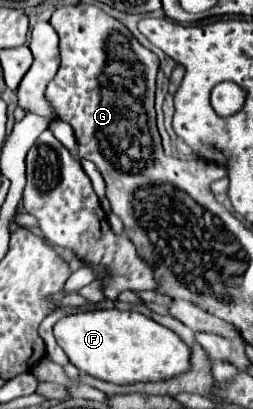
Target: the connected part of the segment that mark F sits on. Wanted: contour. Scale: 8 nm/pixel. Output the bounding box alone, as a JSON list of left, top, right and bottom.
[54,308,190,386]

